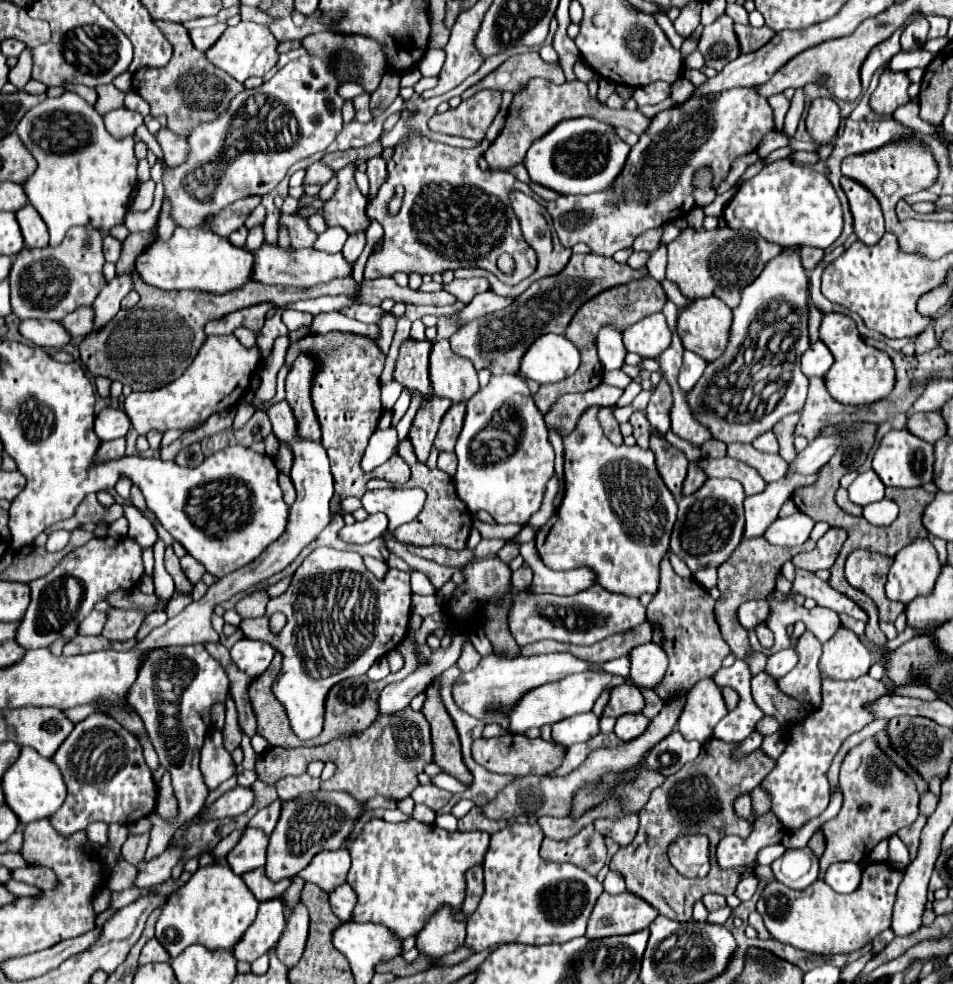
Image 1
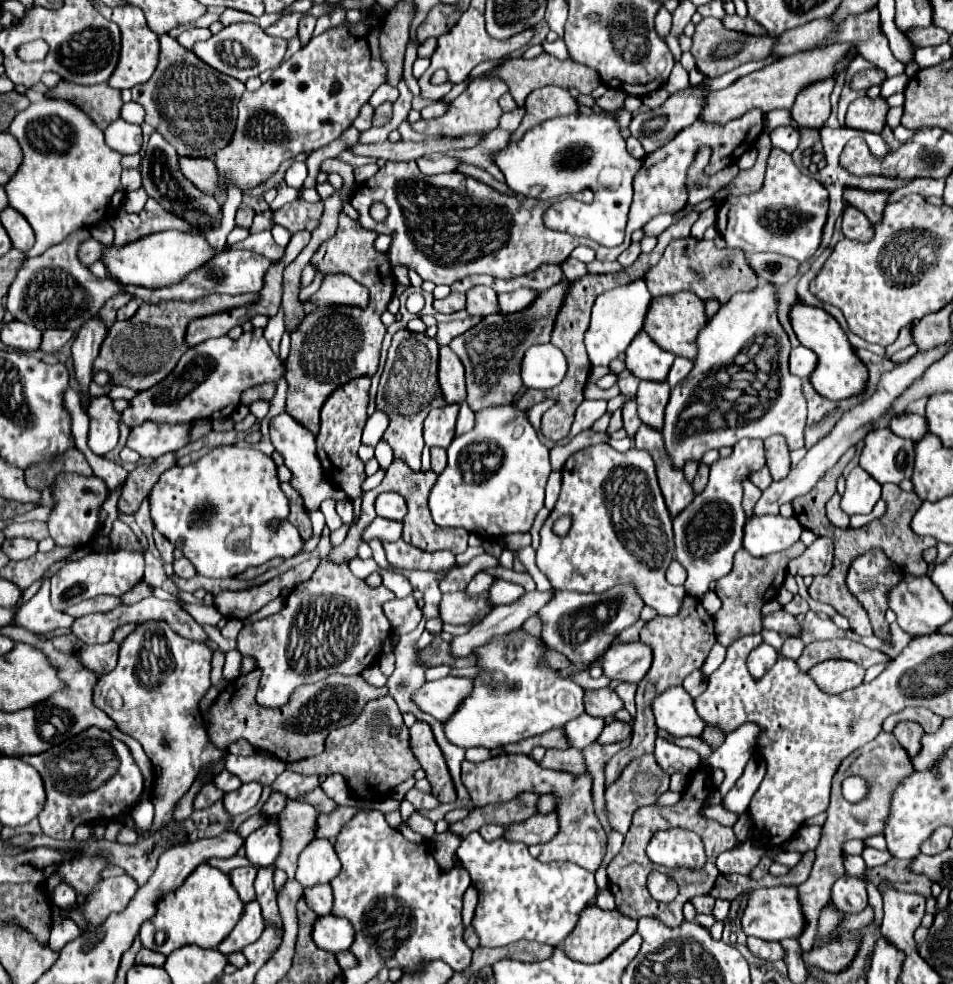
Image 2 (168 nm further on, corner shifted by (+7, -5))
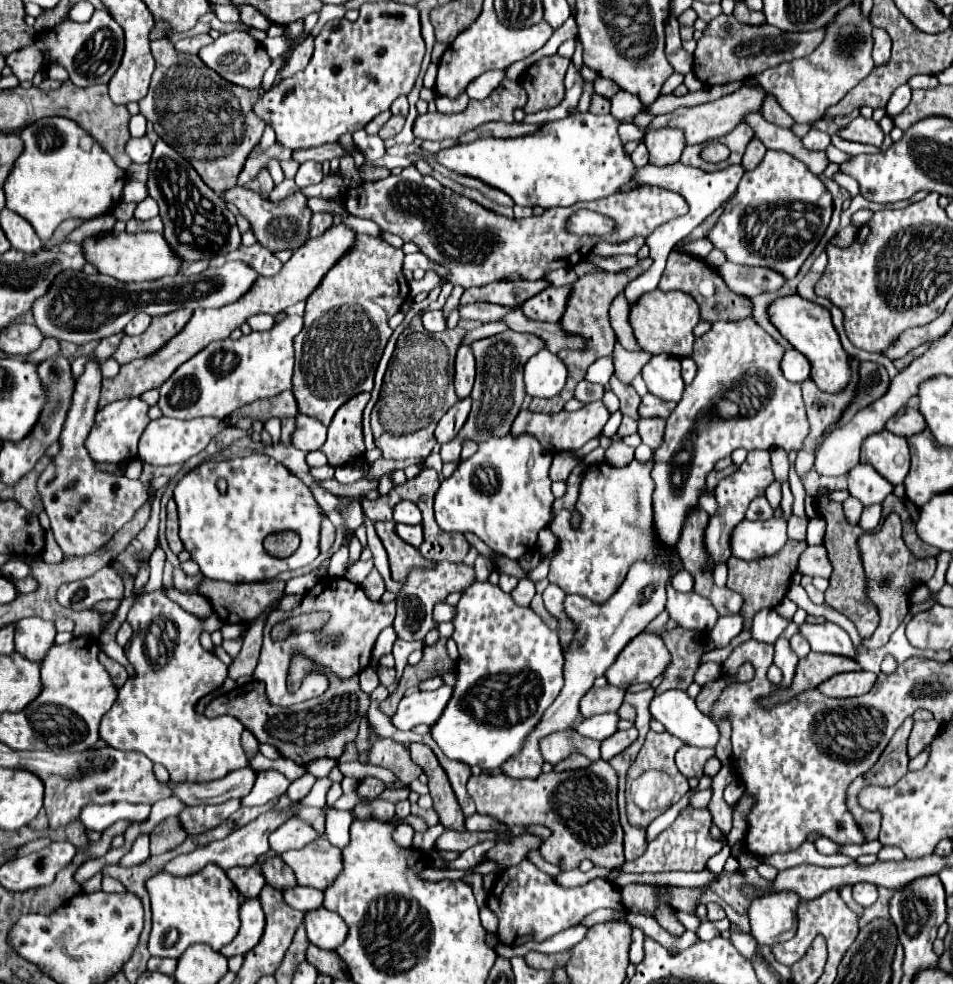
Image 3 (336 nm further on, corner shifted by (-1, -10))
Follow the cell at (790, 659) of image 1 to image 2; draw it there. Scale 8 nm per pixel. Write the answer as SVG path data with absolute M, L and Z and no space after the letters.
M787 638L787 640L783 642L783 646L781 646L781 652L783 652L787 658L797 660L797 658L801 656L803 648L805 648L805 644L803 644L799 638Z

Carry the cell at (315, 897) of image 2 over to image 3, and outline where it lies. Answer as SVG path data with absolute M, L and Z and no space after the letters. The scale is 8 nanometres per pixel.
M297 885L291 891L285 891L283 895L285 895L285 901L291 907L295 907L295 909L299 909L303 913L305 911L315 911L315 909L323 907L323 891L313 889L313 887Z

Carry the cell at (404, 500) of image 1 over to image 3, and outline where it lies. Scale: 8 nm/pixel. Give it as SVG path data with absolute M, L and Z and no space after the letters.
M399 501L393 509L393 519L397 523L407 523L407 525L419 525L421 523L421 511L415 503L411 501Z

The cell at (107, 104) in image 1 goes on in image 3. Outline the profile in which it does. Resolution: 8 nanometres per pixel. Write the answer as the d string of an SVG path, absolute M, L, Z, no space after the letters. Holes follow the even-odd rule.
M65 81L61 85L61 91L51 91L51 93L43 93L41 89L31 89L31 97L35 99L35 115L43 113L43 105L45 109L51 109L51 115L61 115L67 119L73 119L75 123L79 123L111 157L113 161L121 167L127 169L131 165L131 159L125 153L125 143L131 137L129 135L129 111L123 105L115 105L107 93L107 85L95 85L95 87L75 87L71 81ZM39 97L51 97L51 99L39 99ZM59 105L59 107L57 107ZM59 109L59 111L57 111Z

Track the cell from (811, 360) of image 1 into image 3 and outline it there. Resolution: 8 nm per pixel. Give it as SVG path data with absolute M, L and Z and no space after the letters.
M795 349L785 351L781 367L783 367L785 379L789 379L793 383L803 383L811 375L811 363L809 363L809 359L803 353L795 351Z

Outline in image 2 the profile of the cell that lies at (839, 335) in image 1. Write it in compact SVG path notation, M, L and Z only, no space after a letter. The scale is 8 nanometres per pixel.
M795 302L789 310L789 320L791 320L797 340L805 348L809 348L817 354L817 368L813 370L809 380L819 394L823 394L829 400L843 400L843 398L855 396L865 390L867 368L855 356L845 332L841 330L841 326L837 324L837 320L831 314L827 314L823 308L809 306L805 302Z

